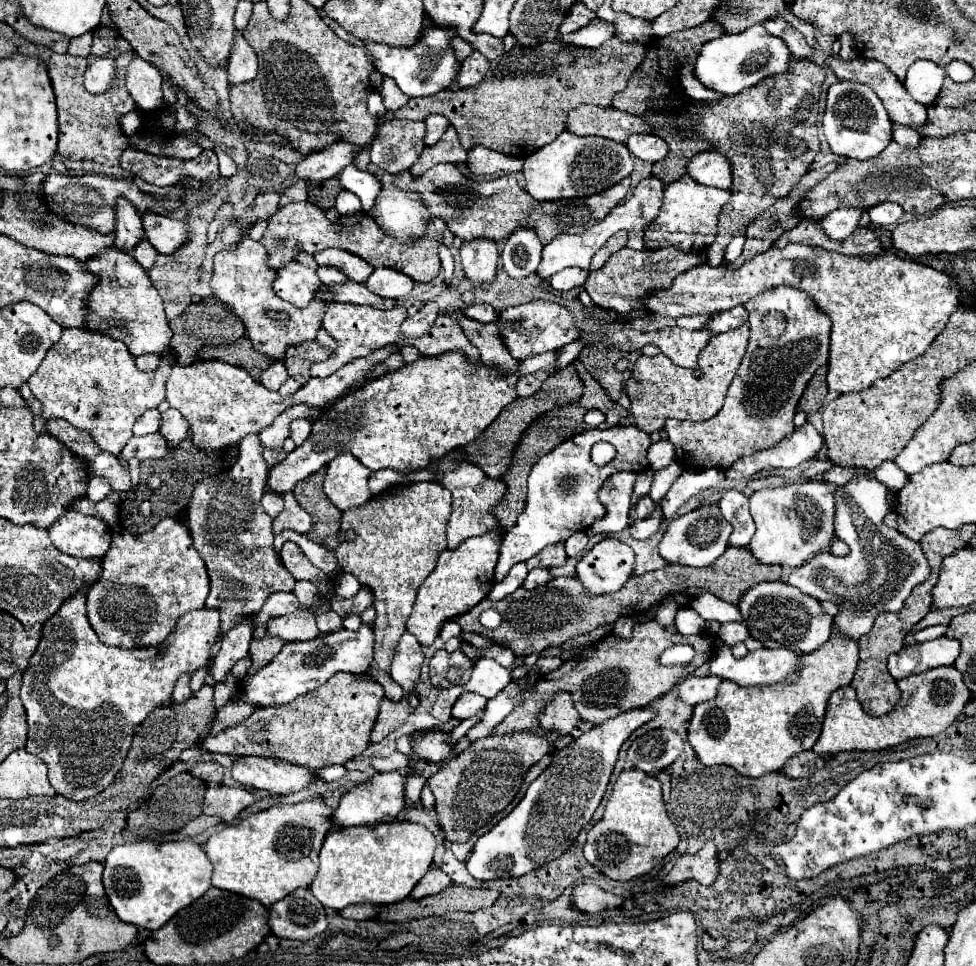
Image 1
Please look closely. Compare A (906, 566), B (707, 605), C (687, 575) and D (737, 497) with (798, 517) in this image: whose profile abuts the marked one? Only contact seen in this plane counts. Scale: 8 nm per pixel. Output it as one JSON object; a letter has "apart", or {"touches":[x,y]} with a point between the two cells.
{"A":{"touches":[834,513]},"B":"apart","C":{"touches":[760,561]},"D":{"touches":[753,521]}}

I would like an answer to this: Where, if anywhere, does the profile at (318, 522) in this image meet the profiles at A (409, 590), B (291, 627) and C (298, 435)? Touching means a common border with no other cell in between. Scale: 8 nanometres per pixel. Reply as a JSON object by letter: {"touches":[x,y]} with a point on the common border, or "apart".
{"A":{"touches":[340,521]},"B":"apart","C":"apart"}

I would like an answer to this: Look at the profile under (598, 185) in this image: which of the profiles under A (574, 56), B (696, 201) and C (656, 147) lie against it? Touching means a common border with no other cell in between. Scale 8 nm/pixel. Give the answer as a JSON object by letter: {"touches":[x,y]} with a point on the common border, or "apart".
{"A":{"touches":[544,145]},"B":"apart","C":{"touches":[629,149]}}

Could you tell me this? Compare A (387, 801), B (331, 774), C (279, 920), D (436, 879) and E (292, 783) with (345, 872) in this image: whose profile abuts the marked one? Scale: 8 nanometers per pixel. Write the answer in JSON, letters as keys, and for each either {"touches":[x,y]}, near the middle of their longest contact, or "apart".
{"A":{"touches":[365,824]},"B":"apart","C":{"touches":[317,899]},"D":{"touches":[419,881]},"E":"apart"}

